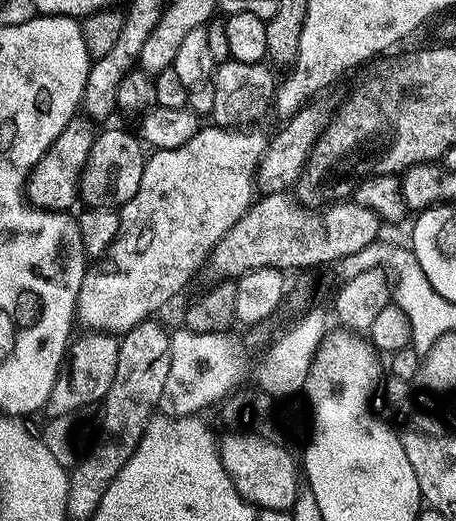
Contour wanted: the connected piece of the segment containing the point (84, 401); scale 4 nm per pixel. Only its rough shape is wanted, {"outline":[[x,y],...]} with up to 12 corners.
{"outline":[[84,333],[67,347],[47,418],[102,403],[120,339]]}

